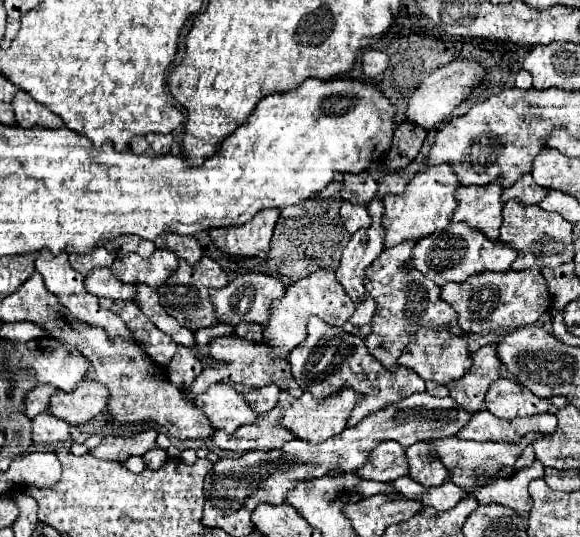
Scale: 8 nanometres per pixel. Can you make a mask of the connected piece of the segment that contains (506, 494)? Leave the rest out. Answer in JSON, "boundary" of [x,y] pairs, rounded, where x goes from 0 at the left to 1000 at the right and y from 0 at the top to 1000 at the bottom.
{"boundary":[[[919,860],[898,875],[888,879],[884,894],[850,894],[843,905],[822,909],[816,924],[826,931],[826,939],[864,939],[878,942],[891,953],[912,953],[916,950],[916,924],[912,924],[912,898],[922,890],[936,890],[936,864]]]}

